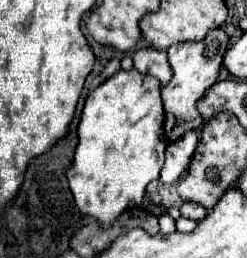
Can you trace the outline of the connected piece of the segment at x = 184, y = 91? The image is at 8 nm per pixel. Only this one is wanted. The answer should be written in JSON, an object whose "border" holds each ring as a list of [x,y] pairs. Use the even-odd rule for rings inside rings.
{"border":[[[211,31],[203,41],[199,43],[177,43],[167,49],[169,55],[169,65],[173,71],[173,77],[167,85],[161,87],[161,97],[163,97],[163,107],[165,107],[165,137],[169,143],[181,139],[187,131],[191,129],[201,129],[203,119],[195,109],[195,101],[205,93],[207,87],[211,87],[221,71],[223,55],[229,47],[225,31]]]}

